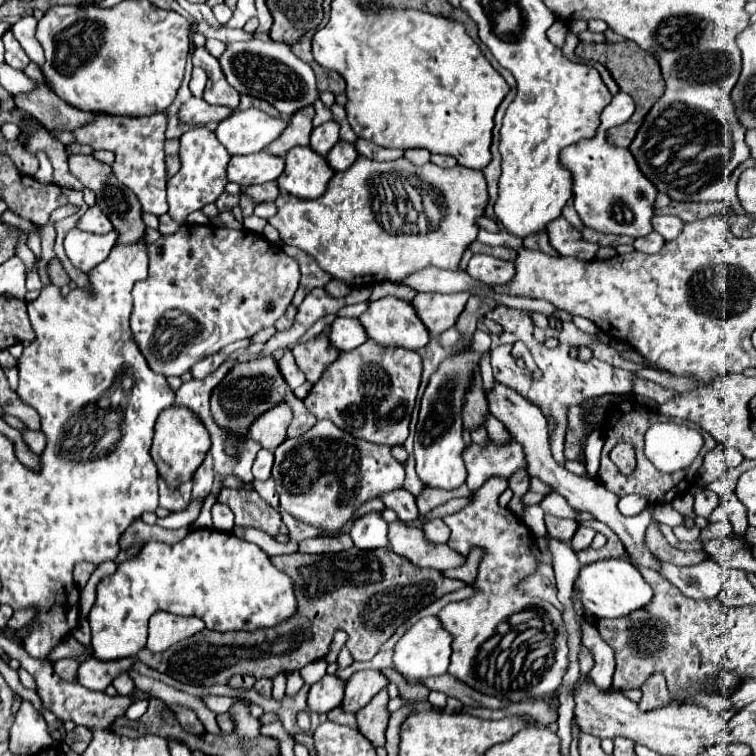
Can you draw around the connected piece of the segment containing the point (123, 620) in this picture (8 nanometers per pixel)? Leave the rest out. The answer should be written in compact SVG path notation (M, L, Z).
M201 528L201 530L191 530L181 542L177 544L163 544L163 542L149 542L145 544L139 554L123 564L117 566L117 572L109 578L103 578L97 586L97 600L89 612L89 624L91 624L91 648L93 648L93 654L95 658L99 660L121 660L121 658L129 658L129 656L137 656L137 652L144 648L148 636L148 622L153 612L157 610L164 610L171 614L180 616L197 616L201 618L209 630L217 630L217 632L229 632L229 630L255 630L255 628L269 628L269 626L275 626L283 620L287 620L289 616L295 614L297 610L297 600L295 600L295 594L293 594L293 584L291 584L291 578L283 572L279 572L271 562L269 562L269 556L253 542L247 542L243 538L237 538L233 536L231 532L219 532L219 530L209 530L209 528Z

